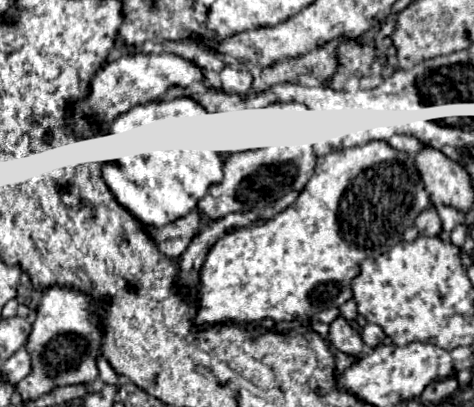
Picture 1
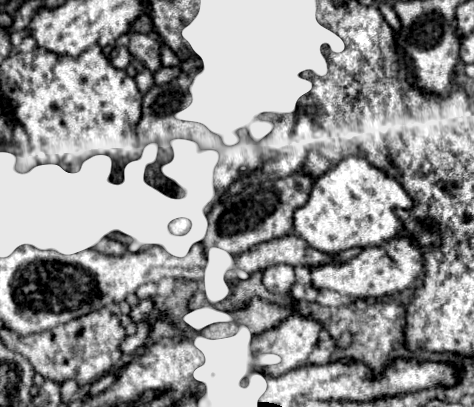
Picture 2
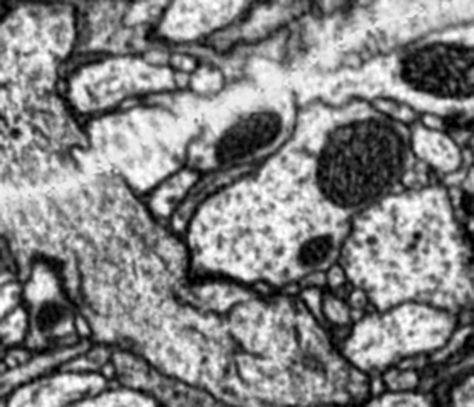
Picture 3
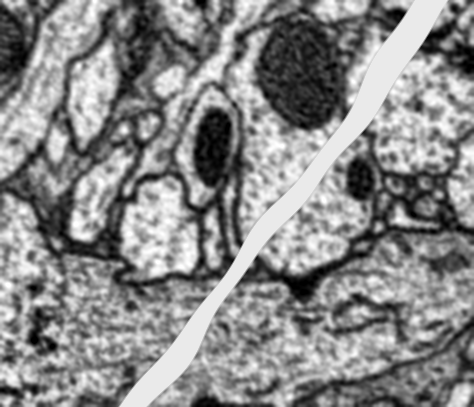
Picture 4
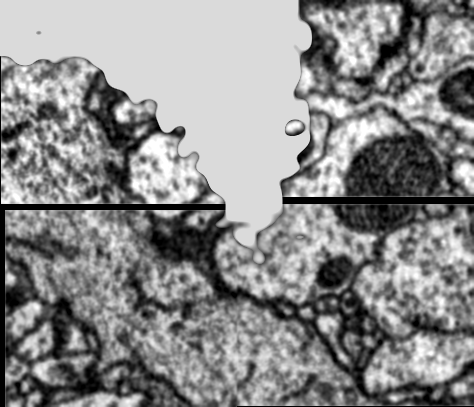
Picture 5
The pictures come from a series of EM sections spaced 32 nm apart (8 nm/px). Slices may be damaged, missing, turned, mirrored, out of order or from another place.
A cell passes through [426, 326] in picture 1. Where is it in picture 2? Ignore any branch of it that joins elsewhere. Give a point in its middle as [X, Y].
[74, 109]

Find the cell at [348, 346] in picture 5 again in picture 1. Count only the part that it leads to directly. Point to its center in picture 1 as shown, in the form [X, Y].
[342, 336]

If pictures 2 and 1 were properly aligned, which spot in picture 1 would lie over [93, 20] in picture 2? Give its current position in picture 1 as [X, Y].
[396, 371]

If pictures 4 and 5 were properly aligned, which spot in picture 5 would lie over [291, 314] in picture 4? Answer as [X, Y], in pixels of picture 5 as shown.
[187, 307]

